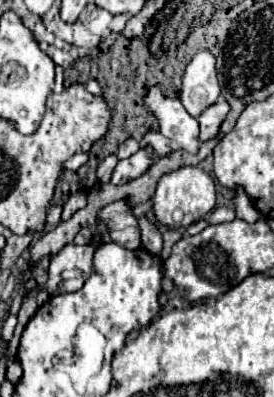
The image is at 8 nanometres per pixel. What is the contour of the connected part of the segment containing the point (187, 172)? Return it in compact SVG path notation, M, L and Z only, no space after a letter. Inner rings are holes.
M184 166L180 170L164 174L158 182L156 194L152 196L152 208L154 208L156 220L164 226L170 226L170 228L180 228L180 226L186 228L190 224L198 222L200 218L204 218L210 210L214 210L214 206L216 206L214 180L198 166ZM174 210L180 210L184 214L180 222L174 222L174 218L172 218Z

